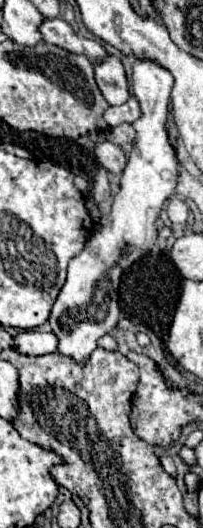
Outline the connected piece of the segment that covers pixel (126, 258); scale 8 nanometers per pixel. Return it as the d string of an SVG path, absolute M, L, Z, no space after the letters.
M137 58L133 64L133 96L141 104L143 116L133 122L137 132L133 150L127 160L127 168L121 174L121 190L113 198L111 212L101 220L103 228L95 232L83 252L69 262L67 282L61 288L51 316L51 332L57 336L57 354L87 364L91 352L97 348L97 340L115 330L119 308L119 282L125 268L139 260L157 240L157 218L163 204L177 188L179 160L175 148L169 142L167 114L169 98L173 90L173 76L161 64L149 58Z

